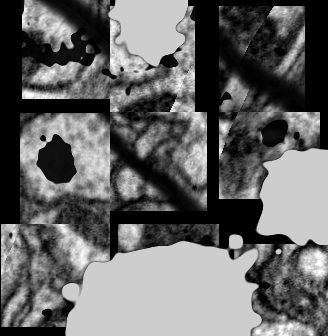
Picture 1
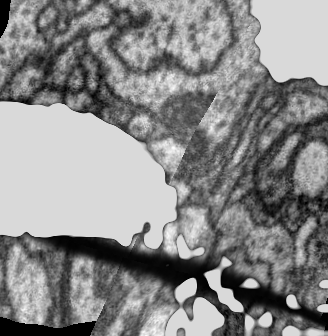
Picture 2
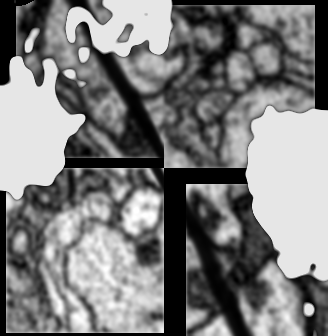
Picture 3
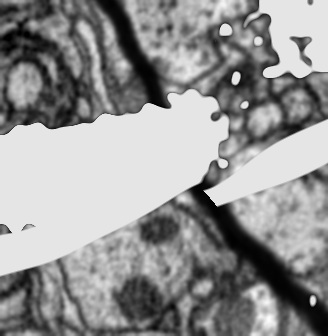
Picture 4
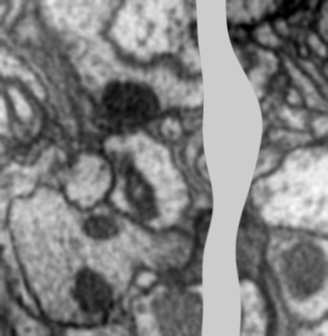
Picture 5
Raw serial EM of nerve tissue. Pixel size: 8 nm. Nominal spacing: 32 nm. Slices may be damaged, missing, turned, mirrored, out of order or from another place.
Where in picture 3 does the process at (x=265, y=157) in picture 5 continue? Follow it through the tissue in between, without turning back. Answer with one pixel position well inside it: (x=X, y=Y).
(x=213, y=134)

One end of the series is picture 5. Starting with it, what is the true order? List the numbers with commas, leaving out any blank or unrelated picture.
5, 2, 4, 1, 3

